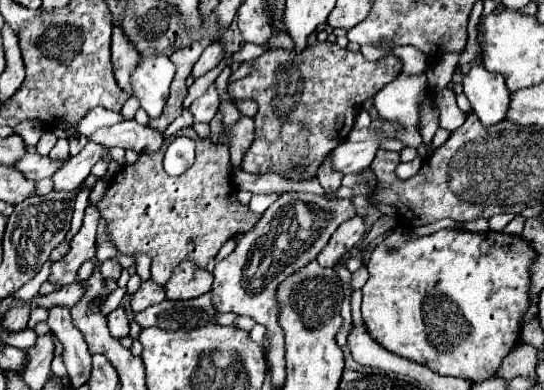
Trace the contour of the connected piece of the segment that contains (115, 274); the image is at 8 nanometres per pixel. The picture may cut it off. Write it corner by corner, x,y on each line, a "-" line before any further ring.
108,259
108,261
104,261
102,265
100,265
100,273
102,273
102,277
104,279
118,279
120,277
120,271
122,271
122,267
120,267
120,263
116,261
116,259

